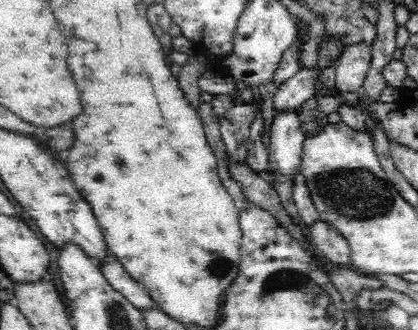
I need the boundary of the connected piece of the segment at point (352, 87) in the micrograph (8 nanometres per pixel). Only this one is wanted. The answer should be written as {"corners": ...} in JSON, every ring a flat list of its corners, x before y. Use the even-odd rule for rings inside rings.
{"corners":[[364,42,345,46,336,61,335,88,357,92,370,69,372,46]]}

